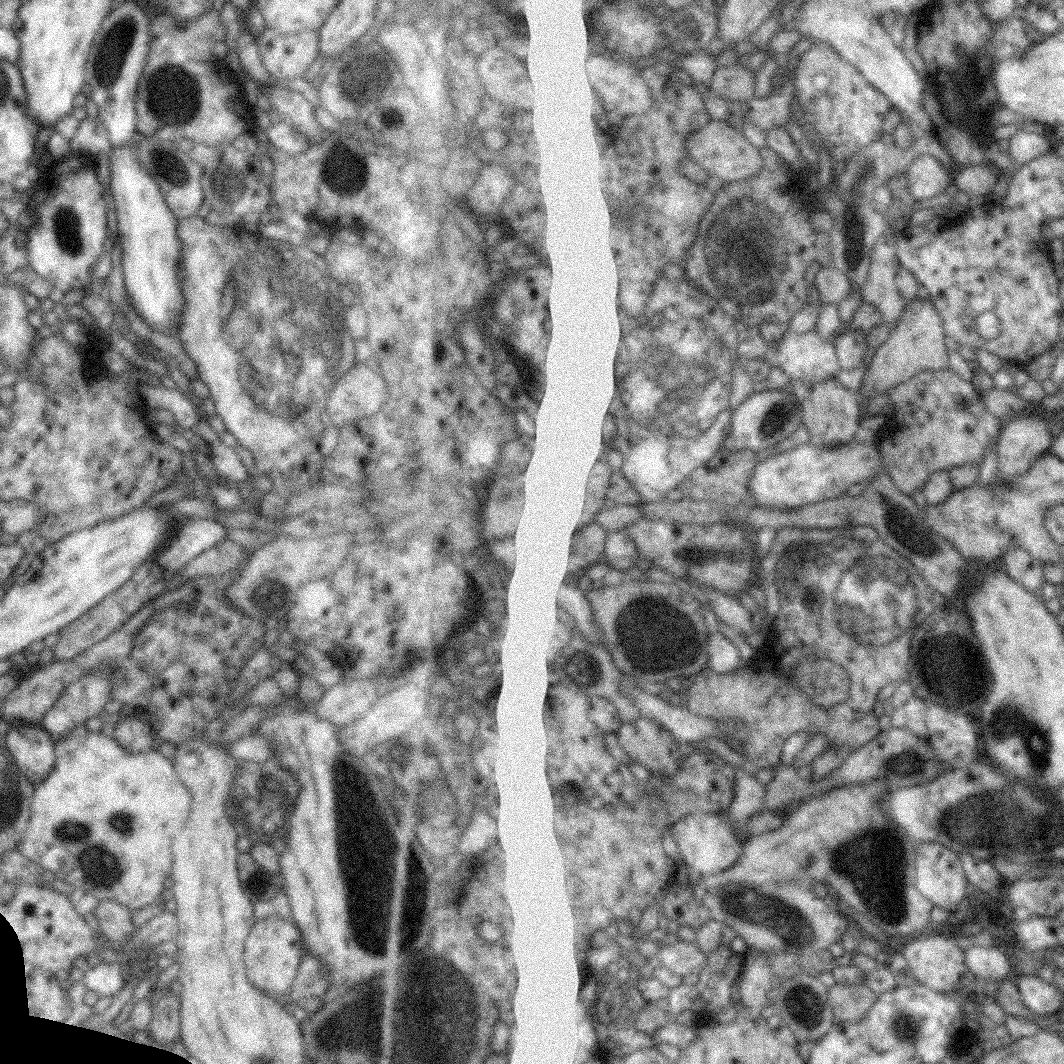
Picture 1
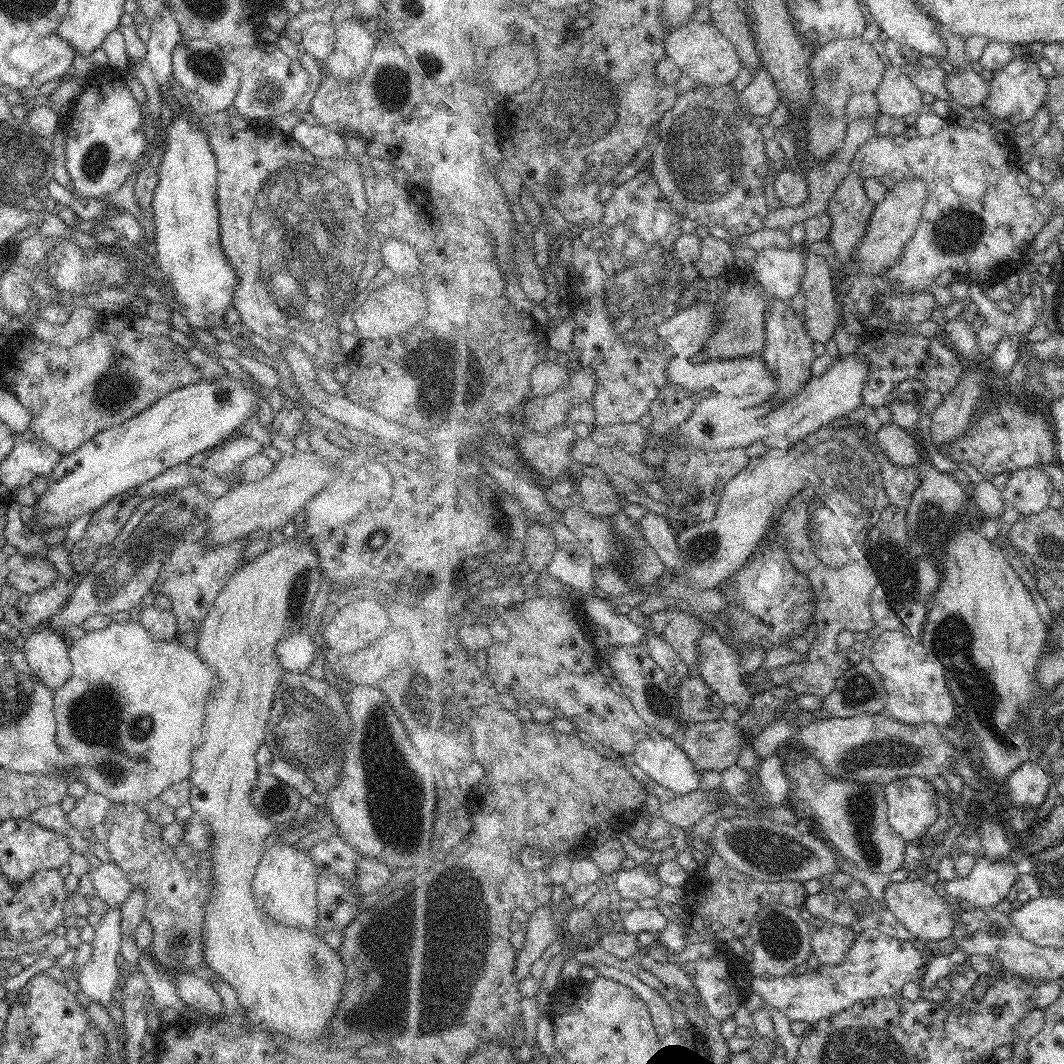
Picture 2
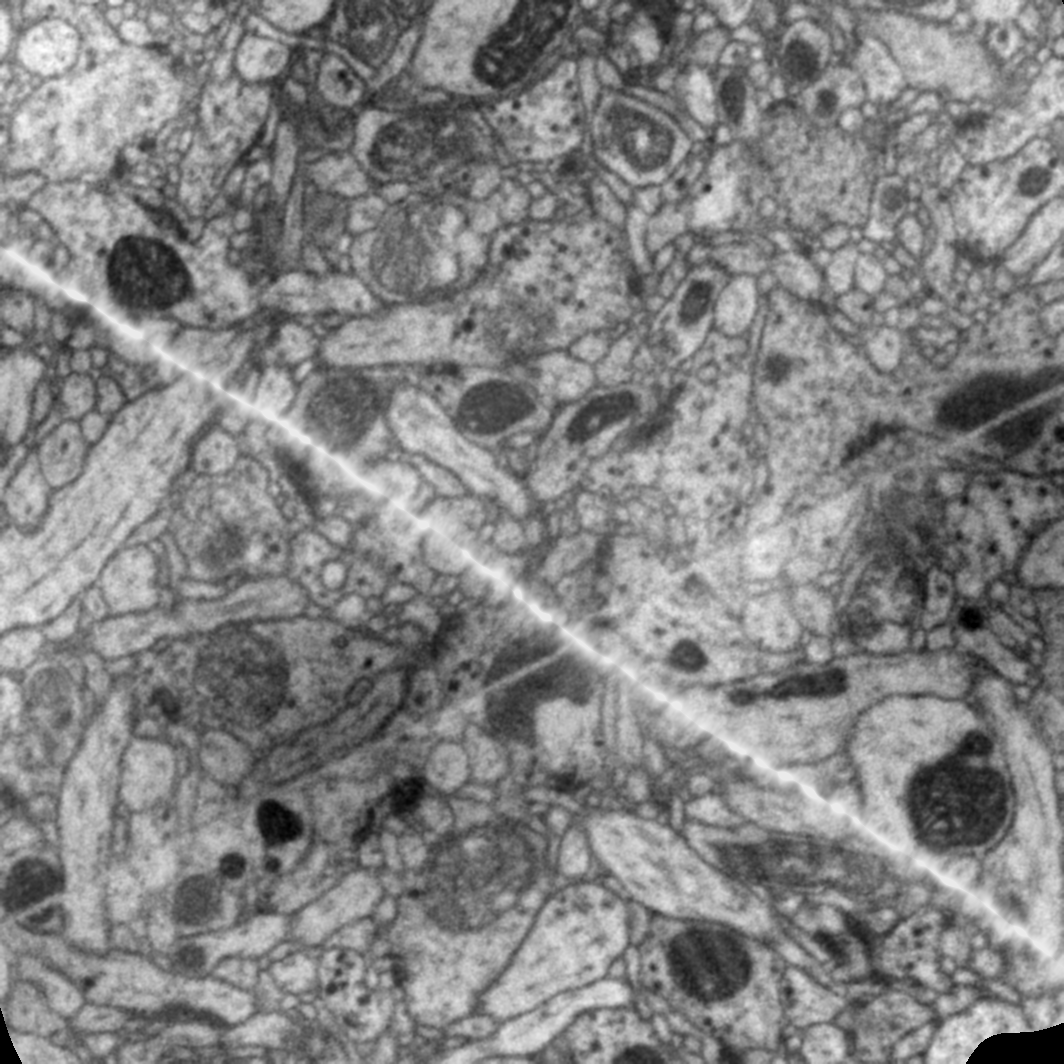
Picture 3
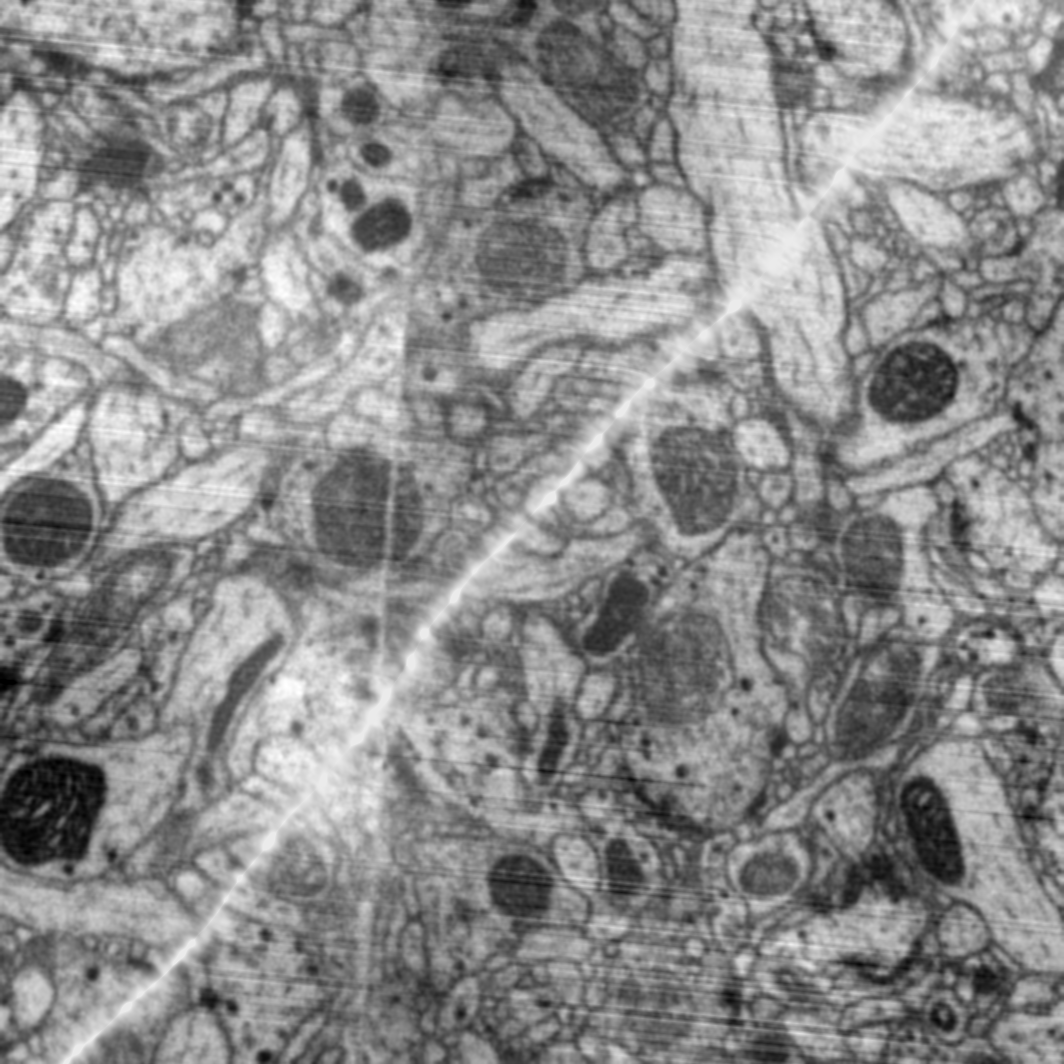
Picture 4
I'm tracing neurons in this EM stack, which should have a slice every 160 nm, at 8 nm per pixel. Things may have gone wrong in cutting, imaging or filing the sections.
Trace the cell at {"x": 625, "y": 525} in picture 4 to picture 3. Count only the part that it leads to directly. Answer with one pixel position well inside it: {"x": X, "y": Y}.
{"x": 444, "y": 481}

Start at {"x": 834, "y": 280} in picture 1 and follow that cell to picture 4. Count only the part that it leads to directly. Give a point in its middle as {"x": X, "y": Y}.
{"x": 742, "y": 343}

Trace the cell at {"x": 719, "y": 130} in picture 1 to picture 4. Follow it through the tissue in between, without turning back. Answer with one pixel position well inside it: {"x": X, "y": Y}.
{"x": 677, "y": 220}

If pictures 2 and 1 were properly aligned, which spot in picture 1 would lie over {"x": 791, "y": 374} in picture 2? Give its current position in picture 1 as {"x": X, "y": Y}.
{"x": 833, "y": 474}

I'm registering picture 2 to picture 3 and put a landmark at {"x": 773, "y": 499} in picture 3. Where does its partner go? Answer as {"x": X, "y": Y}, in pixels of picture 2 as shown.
{"x": 462, "y": 695}

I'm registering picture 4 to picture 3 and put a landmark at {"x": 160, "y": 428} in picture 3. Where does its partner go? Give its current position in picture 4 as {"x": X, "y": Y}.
{"x": 798, "y": 297}

